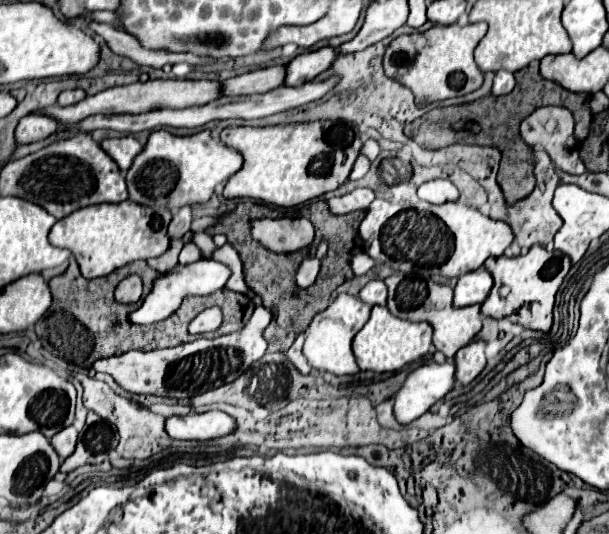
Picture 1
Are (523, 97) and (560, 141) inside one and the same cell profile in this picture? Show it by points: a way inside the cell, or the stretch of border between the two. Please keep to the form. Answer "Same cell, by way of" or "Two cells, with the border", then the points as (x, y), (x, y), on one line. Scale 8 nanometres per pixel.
Two cells, with the border (531, 147), (527, 142), (524, 142), (520, 134), (521, 123), (532, 112), (546, 106), (561, 106), (567, 108), (573, 114), (575, 137), (579, 141)

